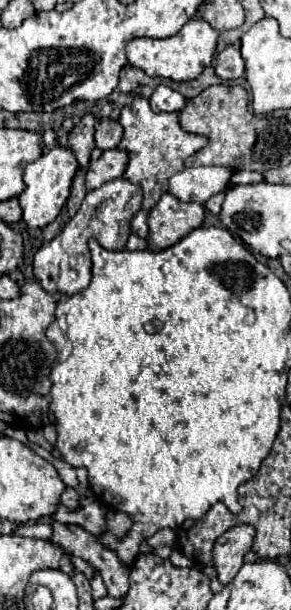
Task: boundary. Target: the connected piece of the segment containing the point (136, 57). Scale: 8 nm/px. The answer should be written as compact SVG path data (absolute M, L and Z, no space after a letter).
M194 18L188 24L184 24L184 28L176 36L170 36L170 38L164 38L164 40L134 38L126 46L126 54L128 54L128 62L134 68L144 70L148 76L162 76L162 78L170 78L174 82L188 82L188 80L198 78L200 72L206 66L210 66L214 52L216 52L218 36L220 36L220 32L214 30L206 20Z

